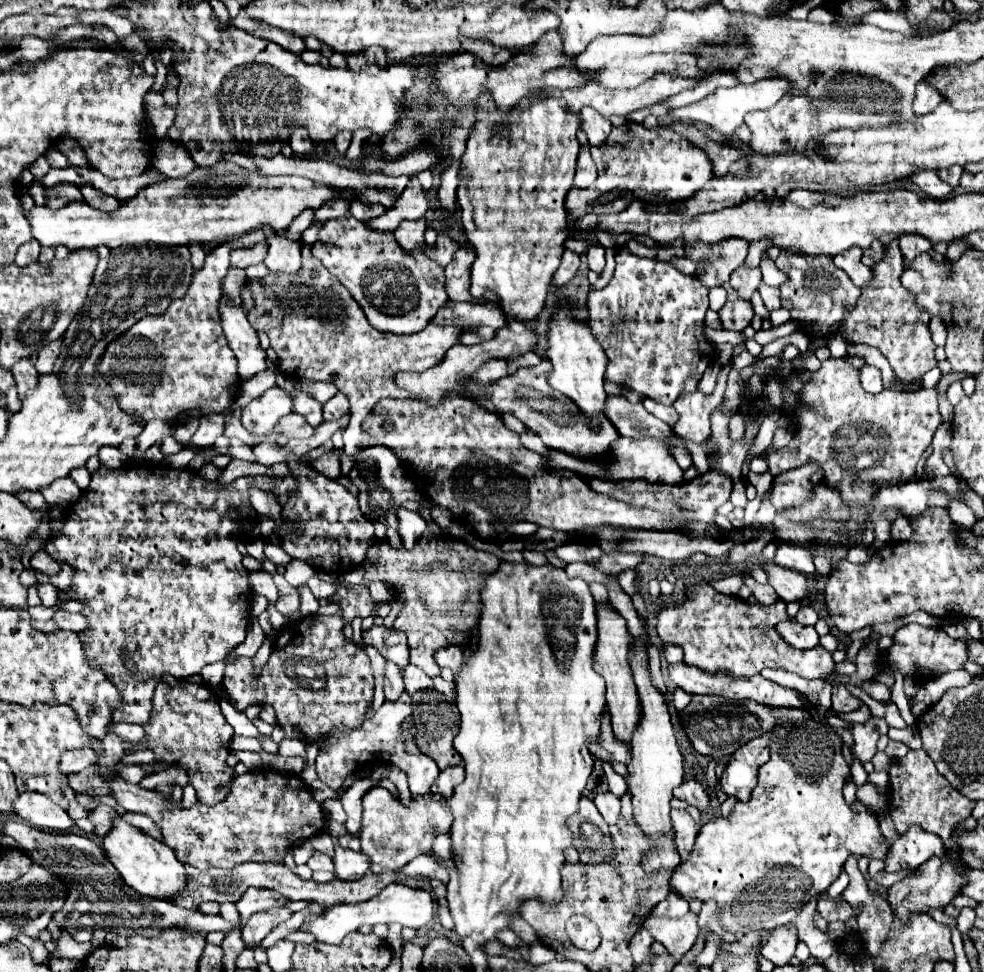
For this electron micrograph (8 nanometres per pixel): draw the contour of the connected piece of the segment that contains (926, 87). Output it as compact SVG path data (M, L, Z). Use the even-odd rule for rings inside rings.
M924 80L916 84L914 112L916 112L918 116L920 116L920 114L928 114L928 112L932 112L940 102L942 102L942 96L940 96L930 84L924 84Z

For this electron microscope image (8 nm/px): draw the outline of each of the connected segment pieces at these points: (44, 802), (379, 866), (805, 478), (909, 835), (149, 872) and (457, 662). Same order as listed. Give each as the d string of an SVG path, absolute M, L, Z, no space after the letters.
M20 794L14 802L14 814L18 814L24 822L40 830L70 830L74 828L74 820L66 810L56 806L44 794Z
M374 786L362 798L364 816L362 816L362 852L370 858L372 870L378 874L386 870L396 870L398 866L408 864L420 854L432 854L432 842L438 834L446 834L452 824L452 810L448 808L448 800L442 794L426 794L410 802L410 806L402 806L392 794Z
M806 464L796 470L782 472L774 478L772 490L770 490L770 502L776 510L792 508L804 504L808 500L812 488L820 484L822 472L818 470L818 464Z
M912 826L904 836L898 836L892 842L882 872L910 872L934 856L944 856L942 840L936 834Z
M122 818L114 820L114 828L104 838L102 848L106 850L108 860L116 866L124 882L142 896L150 896L156 900L176 900L188 888L184 864L180 864L174 850L168 848L164 842L142 834L138 828L126 824Z
M448 645L436 653L435 660L440 668L449 668L457 673L463 664L463 652L458 645Z

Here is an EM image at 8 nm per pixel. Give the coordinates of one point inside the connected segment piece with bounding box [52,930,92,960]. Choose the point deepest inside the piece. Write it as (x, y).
(67, 947)

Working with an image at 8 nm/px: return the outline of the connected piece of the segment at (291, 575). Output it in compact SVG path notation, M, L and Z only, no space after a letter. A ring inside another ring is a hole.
M292 560L292 562L286 566L284 578L286 578L288 584L292 584L292 586L302 586L302 584L306 584L314 574L316 574L316 570L314 570L310 564L306 564L306 562L302 562L302 560Z

